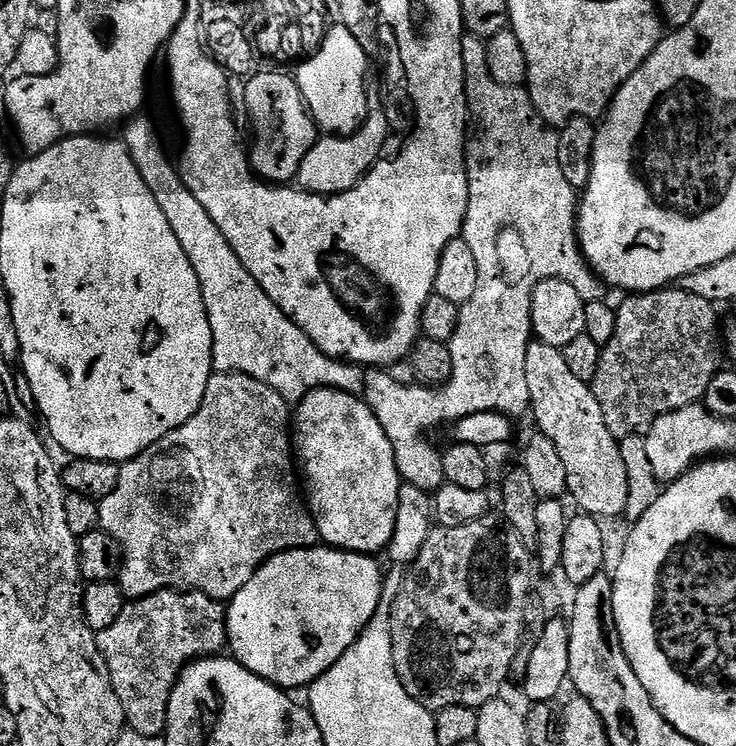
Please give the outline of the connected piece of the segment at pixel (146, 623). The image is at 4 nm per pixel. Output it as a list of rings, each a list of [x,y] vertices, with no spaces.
[[[175,587],[162,588],[159,592],[152,592],[149,596],[141,596],[125,603],[113,624],[99,633],[98,643],[108,663],[108,673],[124,707],[125,717],[131,723],[133,720],[136,723],[133,725],[136,726],[144,726],[140,724],[160,726],[168,716],[168,697],[164,693],[169,691],[173,683],[176,660],[183,661],[184,655],[188,655],[188,658],[200,658],[205,654],[216,654],[225,647],[226,608],[221,601],[213,600],[204,592],[177,590]]]

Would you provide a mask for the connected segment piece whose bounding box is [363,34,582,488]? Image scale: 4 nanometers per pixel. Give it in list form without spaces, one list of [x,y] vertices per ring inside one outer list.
[[[468,34],[463,37],[464,50],[464,66],[466,69],[466,87],[468,90],[468,110],[470,120],[474,127],[470,132],[470,139],[466,144],[465,166],[468,171],[469,184],[469,200],[464,214],[464,227],[462,229],[462,237],[469,243],[471,253],[474,254],[474,259],[477,263],[477,286],[474,288],[473,297],[464,304],[459,305],[458,315],[452,337],[448,341],[451,350],[451,370],[448,379],[441,384],[432,386],[420,386],[424,388],[415,388],[412,384],[396,384],[396,380],[391,376],[391,371],[388,370],[368,370],[364,376],[364,392],[368,404],[374,410],[374,414],[378,418],[378,422],[382,422],[382,428],[386,430],[386,434],[390,438],[390,442],[394,446],[394,454],[396,455],[396,464],[400,468],[400,475],[407,483],[413,484],[416,487],[424,488],[426,482],[424,476],[420,473],[420,452],[424,452],[428,448],[428,444],[424,441],[424,431],[427,430],[428,424],[442,424],[446,420],[450,422],[457,421],[464,416],[469,416],[477,411],[478,400],[480,397],[487,394],[488,390],[494,390],[495,394],[500,396],[500,402],[504,411],[520,416],[525,414],[531,407],[529,398],[529,387],[526,383],[526,350],[530,341],[533,339],[532,331],[532,289],[533,283],[528,278],[534,271],[539,270],[539,275],[547,275],[554,271],[558,273],[560,279],[571,283],[574,289],[581,289],[582,282],[580,281],[580,264],[582,265],[582,253],[579,246],[579,236],[576,235],[576,217],[578,215],[578,192],[575,187],[572,187],[567,181],[566,175],[562,172],[558,160],[558,140],[557,133],[553,131],[549,125],[545,124],[544,119],[538,114],[538,110],[534,106],[534,102],[529,98],[527,91],[523,87],[513,86],[510,84],[500,84],[488,75],[485,65],[481,63],[482,44],[475,35]]]

